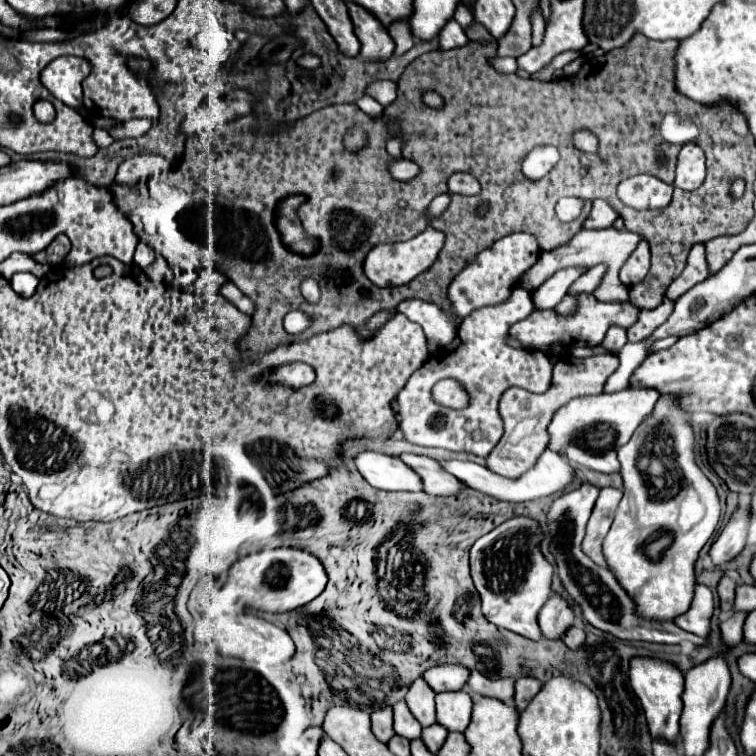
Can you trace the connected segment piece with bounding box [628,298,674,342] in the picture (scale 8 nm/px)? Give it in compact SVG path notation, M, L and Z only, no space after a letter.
M664 298L664 302L654 310L640 310L636 324L632 324L628 328L628 340L640 342L642 338L650 336L660 324L664 324L668 320L672 310L674 310L674 302L670 298Z

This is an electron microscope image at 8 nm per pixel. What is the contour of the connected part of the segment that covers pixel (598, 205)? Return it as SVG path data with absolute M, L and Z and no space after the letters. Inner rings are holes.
M596 200L590 212L588 222L584 224L584 228L604 228L604 226L612 226L614 220L618 218L618 212L608 206L604 200Z

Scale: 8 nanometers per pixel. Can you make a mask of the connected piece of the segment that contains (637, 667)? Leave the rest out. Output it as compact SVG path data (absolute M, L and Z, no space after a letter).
M632 658L630 662L630 684L632 690L636 692L642 710L646 714L646 722L650 728L650 736L652 740L664 740L668 744L676 744L678 742L678 720L682 714L682 684L684 684L684 676L682 672L662 660L654 660L654 658Z

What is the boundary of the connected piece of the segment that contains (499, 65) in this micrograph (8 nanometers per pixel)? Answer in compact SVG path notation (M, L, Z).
M494 58L492 60L492 66L502 72L502 74L510 74L510 72L516 72L518 64L516 64L516 58Z

